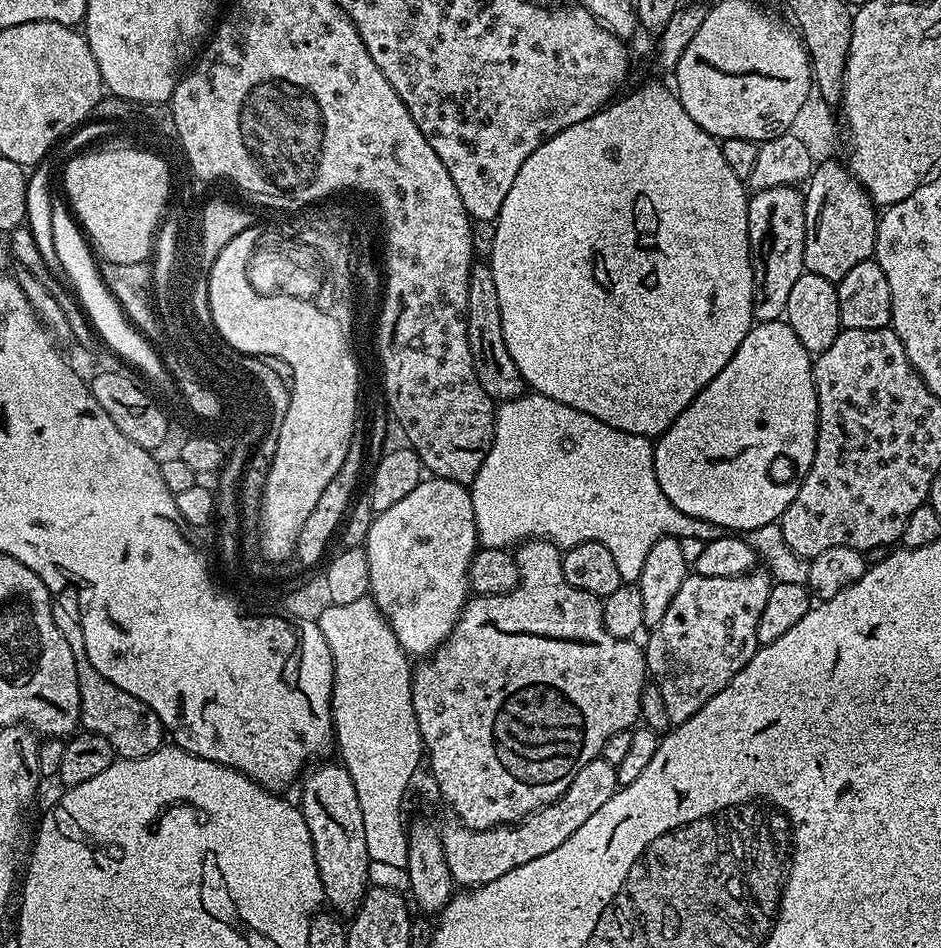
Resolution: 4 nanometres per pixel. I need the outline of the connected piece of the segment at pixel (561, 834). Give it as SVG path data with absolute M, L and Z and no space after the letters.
M597 758L578 770L566 794L519 822L495 828L465 828L463 823L451 822L442 828L442 835L453 881L464 890L477 888L486 882L494 882L494 878L502 878L502 874L510 874L510 870L518 866L526 866L526 862L534 862L534 858L542 858L542 854L550 854L550 850L558 850L558 846L562 846L562 842L566 842L566 838L570 838L570 834L574 834L574 830L587 822L604 803L610 802L617 791L616 766Z

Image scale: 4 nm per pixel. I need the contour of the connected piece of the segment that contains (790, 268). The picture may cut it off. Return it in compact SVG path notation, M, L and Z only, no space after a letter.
M776 186L770 190L752 192L748 198L748 241L754 270L753 321L781 319L786 310L786 302L790 298L790 289L806 271L804 192L796 186Z

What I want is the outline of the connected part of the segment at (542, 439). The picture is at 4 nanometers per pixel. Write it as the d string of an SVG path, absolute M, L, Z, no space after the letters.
M535 394L505 400L497 407L492 445L486 462L472 479L470 491L476 538L483 547L508 548L526 540L550 540L557 548L567 550L582 542L602 542L614 554L621 584L639 581L642 562L660 536L707 542L722 534L718 526L682 514L662 494L654 474L654 444L649 437L614 430L614 426L574 410L574 406Z

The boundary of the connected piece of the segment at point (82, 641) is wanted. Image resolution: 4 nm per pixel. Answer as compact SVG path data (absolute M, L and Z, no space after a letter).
M56 598L52 601L52 613L54 614L54 626L62 630L62 638L70 642L70 650L74 654L74 662L78 670L78 694L80 695L80 728L86 732L102 734L106 742L116 751L117 757L126 760L146 758L159 750L166 740L164 723L134 694L126 694L126 690L118 690L114 682L102 678L94 666L90 666L90 658L86 658L86 638L82 634L80 617L77 609L72 608L66 601Z

